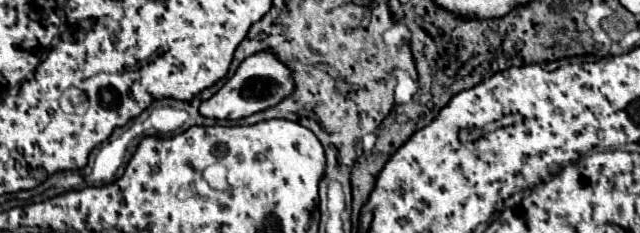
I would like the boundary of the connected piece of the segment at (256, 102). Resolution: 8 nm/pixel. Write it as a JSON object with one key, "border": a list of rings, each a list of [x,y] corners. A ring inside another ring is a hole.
{"border":[[[253,54],[241,62],[237,72],[231,76],[231,80],[225,82],[221,90],[217,90],[209,100],[201,102],[199,112],[205,118],[239,120],[255,112],[273,108],[291,92],[293,92],[293,78],[289,78],[289,68],[281,64],[277,58],[273,58],[273,54]]]}

